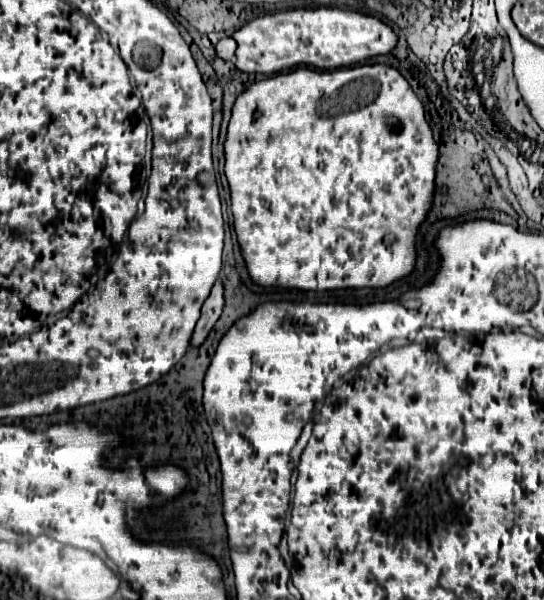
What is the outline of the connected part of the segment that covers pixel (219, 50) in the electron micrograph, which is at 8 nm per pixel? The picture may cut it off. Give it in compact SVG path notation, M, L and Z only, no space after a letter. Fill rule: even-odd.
M222 38L216 44L216 56L220 56L222 60L234 60L234 52L236 52L234 38Z

